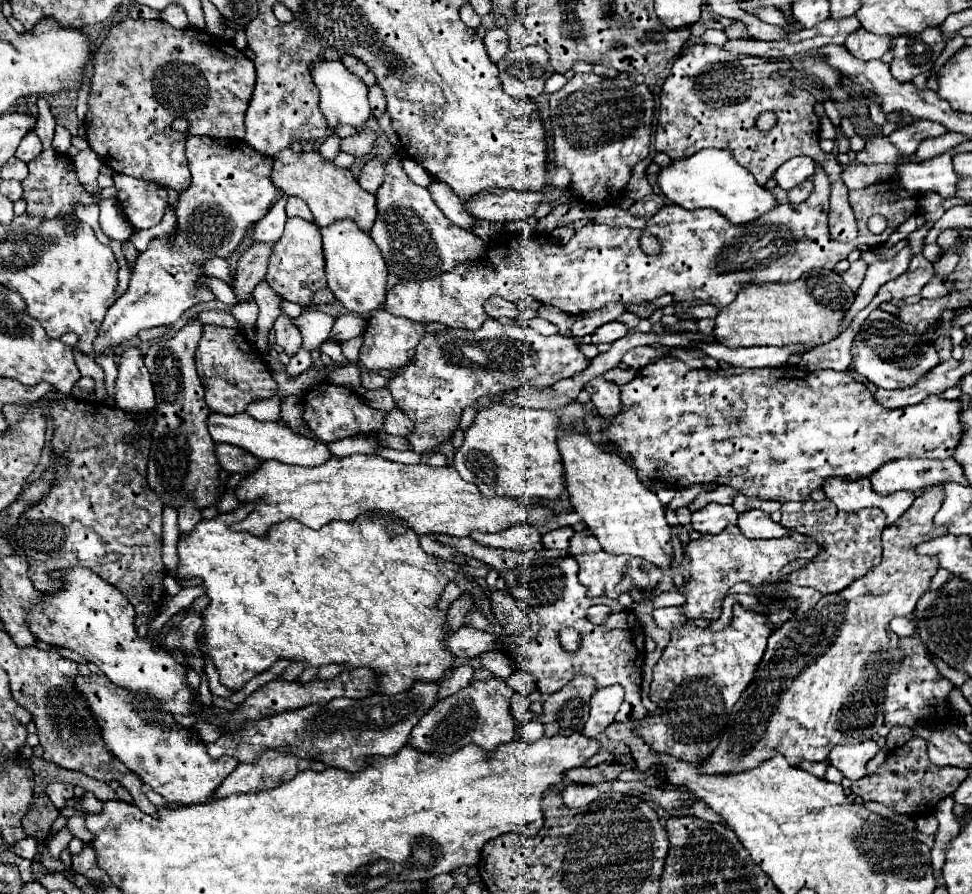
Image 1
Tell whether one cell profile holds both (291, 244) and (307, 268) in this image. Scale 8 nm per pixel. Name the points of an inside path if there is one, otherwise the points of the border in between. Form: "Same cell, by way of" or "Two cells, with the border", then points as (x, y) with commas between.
Same cell, by way of (314, 260)

